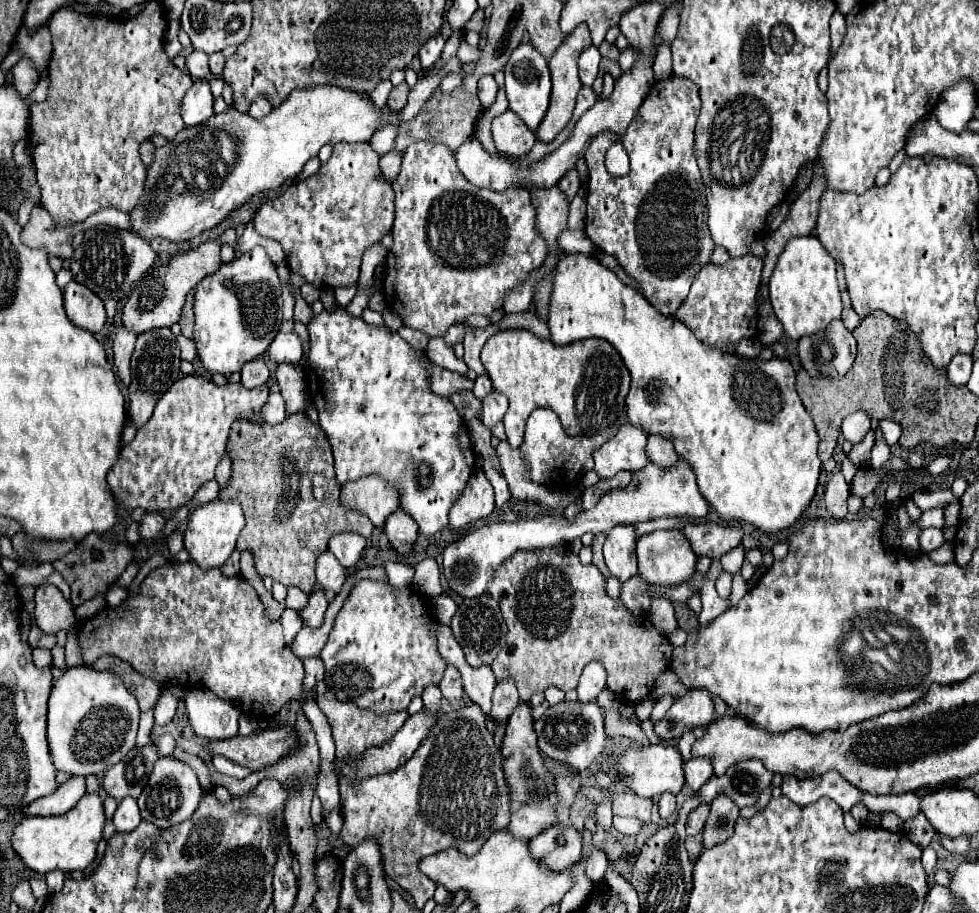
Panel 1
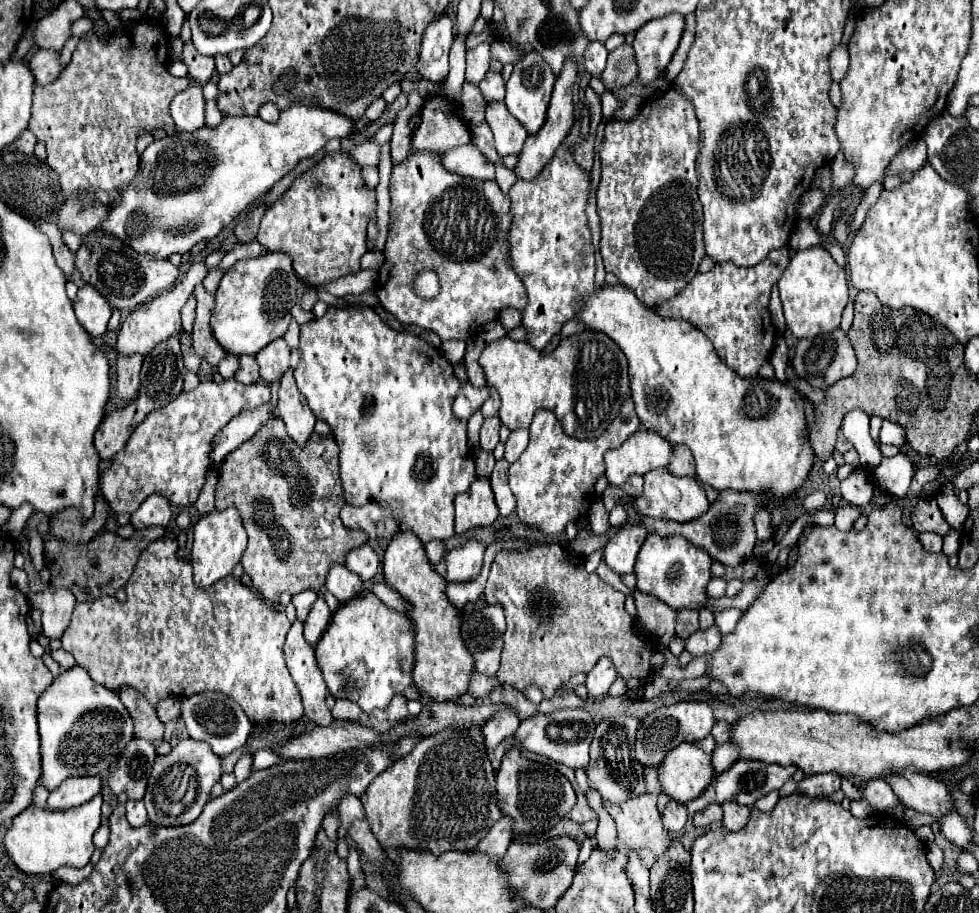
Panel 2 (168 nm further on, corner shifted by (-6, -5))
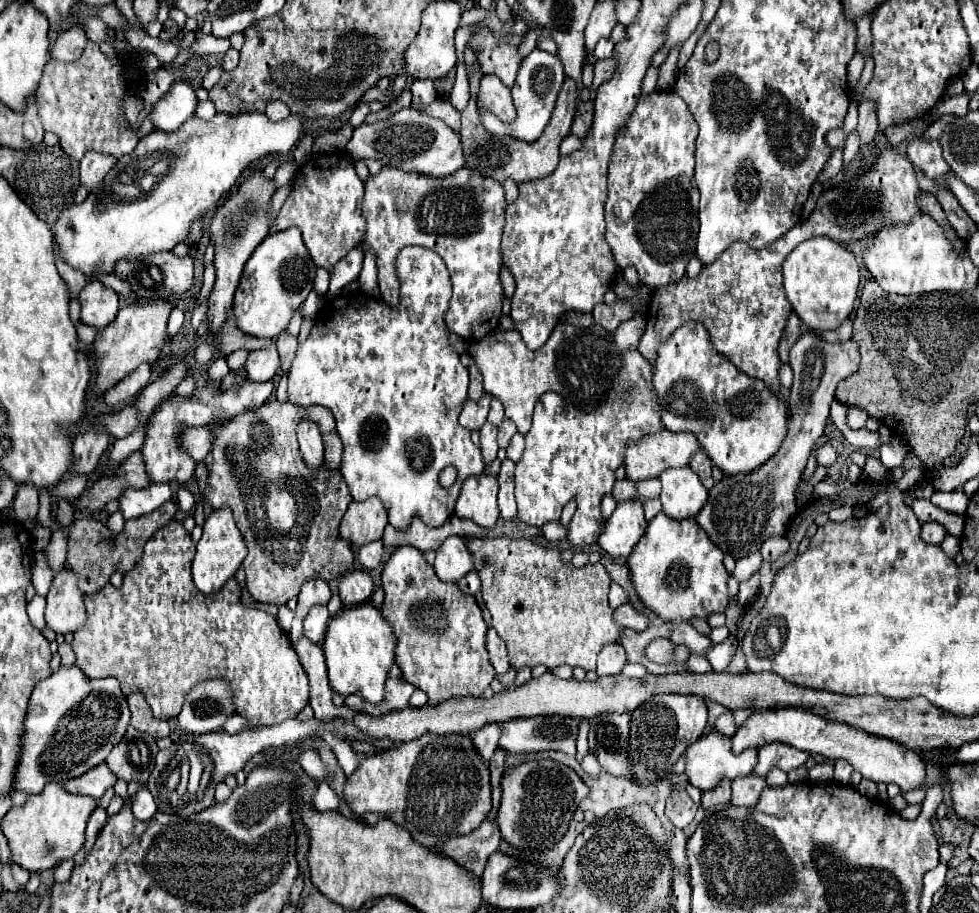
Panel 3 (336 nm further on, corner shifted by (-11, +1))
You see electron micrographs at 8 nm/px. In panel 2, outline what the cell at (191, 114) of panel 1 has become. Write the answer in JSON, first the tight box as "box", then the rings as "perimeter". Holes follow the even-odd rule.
{"box":[170,83,206,131],"perimeter":[[[190,83],[190,87],[178,93],[170,105],[172,119],[178,131],[196,131],[206,125],[206,99],[200,83]]]}

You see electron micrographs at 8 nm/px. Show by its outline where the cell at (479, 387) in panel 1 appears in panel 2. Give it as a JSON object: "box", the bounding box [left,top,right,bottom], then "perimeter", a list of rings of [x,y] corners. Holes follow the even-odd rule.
{"box":[482,387,500,417],"perimeter":[[[490,387],[490,397],[484,401],[482,405],[482,415],[484,417],[494,417],[498,413],[498,407],[500,407],[500,397],[498,397],[498,391],[496,387]]]}

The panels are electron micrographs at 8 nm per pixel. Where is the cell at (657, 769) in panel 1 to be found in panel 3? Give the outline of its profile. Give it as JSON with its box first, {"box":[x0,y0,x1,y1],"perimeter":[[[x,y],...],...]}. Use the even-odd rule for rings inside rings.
{"box":[685,731,757,791],"perimeter":[[[711,731],[707,735],[701,735],[701,739],[697,739],[685,753],[687,757],[687,775],[689,775],[689,783],[695,785],[697,789],[701,791],[709,791],[711,787],[717,787],[723,779],[735,779],[737,775],[749,775],[753,773],[755,765],[757,765],[757,749],[751,747],[751,749],[745,749],[743,753],[735,755],[731,751],[731,739],[717,733],[717,731]]]}

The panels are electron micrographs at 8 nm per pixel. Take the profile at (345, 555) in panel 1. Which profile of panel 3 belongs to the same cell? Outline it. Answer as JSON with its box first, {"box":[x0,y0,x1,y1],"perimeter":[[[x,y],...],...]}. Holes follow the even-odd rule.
{"box":[357,539,383,571],"perimeter":[[[379,539],[379,541],[371,541],[371,543],[363,545],[363,547],[359,549],[359,553],[357,553],[359,563],[361,563],[367,571],[371,571],[371,569],[379,567],[381,557],[383,557],[383,541],[381,541],[381,539]]]}

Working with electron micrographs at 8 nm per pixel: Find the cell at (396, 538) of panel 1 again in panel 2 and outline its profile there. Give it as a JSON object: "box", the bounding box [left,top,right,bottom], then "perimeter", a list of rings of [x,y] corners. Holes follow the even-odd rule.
{"box":[384,531,474,701],"perimeter":[[[400,531],[390,541],[384,555],[384,579],[414,605],[414,611],[408,615],[416,629],[418,641],[414,685],[422,691],[424,697],[432,701],[458,699],[466,693],[470,673],[474,671],[474,661],[460,637],[460,613],[446,605],[446,583],[436,571],[432,571],[424,543],[416,539],[412,531]]]}

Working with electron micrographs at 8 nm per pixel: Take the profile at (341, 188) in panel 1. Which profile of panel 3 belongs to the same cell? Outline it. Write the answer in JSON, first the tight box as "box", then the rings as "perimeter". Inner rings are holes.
{"box":[275,153,365,271],"perimeter":[[[337,153],[313,157],[299,167],[293,181],[293,193],[283,203],[275,219],[275,227],[299,227],[313,261],[317,261],[317,267],[325,267],[327,271],[331,271],[333,265],[353,247],[357,247],[365,235],[361,199],[363,181],[357,177],[353,169],[353,159],[349,155]]]}

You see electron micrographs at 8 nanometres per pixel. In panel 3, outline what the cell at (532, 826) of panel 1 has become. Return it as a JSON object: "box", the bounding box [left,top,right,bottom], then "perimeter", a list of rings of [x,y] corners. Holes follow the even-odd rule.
{"box":[433,821,501,879],"perimeter":[[[483,821],[479,829],[471,831],[469,835],[451,837],[445,843],[437,843],[433,851],[453,859],[465,871],[475,875],[475,879],[479,879],[489,855],[499,849],[499,843],[501,843],[501,835],[499,835],[497,823]]]}

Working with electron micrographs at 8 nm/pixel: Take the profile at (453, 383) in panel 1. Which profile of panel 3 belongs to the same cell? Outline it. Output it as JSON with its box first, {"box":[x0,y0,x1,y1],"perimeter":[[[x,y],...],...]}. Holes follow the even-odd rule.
{"box":[459,395,491,431],"perimeter":[[[483,395],[479,401],[467,399],[463,405],[463,411],[459,415],[459,423],[471,431],[477,431],[487,419],[489,403],[491,403],[491,395]]]}

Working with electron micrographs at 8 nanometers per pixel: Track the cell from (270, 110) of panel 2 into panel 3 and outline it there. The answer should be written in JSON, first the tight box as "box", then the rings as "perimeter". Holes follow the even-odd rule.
{"box":[265,101,291,121],"perimeter":[[[273,101],[273,103],[267,105],[265,115],[267,115],[271,121],[283,121],[283,119],[287,119],[287,117],[291,115],[291,111],[289,111],[289,107],[287,107],[285,103],[281,103],[281,101]]]}

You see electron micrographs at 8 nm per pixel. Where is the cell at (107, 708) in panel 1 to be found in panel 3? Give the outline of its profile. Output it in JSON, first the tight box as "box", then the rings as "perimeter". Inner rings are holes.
{"box":[13,665,129,795],"perimeter":[[[77,665],[59,667],[59,671],[39,681],[31,693],[13,789],[35,795],[41,793],[45,783],[63,785],[103,763],[113,745],[125,735],[129,719],[127,699],[117,679],[89,679]]]}

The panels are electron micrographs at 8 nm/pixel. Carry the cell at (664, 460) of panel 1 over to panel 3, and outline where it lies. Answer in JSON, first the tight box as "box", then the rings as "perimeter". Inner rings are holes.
{"box":[689,451,715,489],"perimeter":[[[697,451],[697,453],[693,455],[693,459],[691,459],[689,467],[699,475],[701,483],[703,483],[707,489],[711,489],[711,487],[715,485],[713,475],[711,475],[711,459],[709,459],[703,451]]]}

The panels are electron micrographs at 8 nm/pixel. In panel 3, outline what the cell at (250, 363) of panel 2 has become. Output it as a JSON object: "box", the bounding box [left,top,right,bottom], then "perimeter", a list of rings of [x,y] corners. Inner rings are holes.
{"box":[225,351,249,371],"perimeter":[[[235,351],[235,353],[227,355],[225,361],[227,361],[227,365],[229,365],[231,371],[239,371],[239,369],[243,369],[243,363],[245,363],[247,355],[249,355],[247,351]]]}

